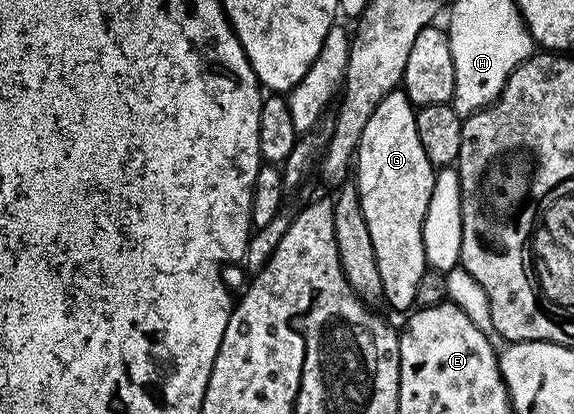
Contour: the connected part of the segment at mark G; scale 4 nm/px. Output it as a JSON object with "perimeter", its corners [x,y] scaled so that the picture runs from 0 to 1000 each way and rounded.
{"perimeter":[[[700,215],[676,225],[650,263],[636,321],[629,321],[622,382],[615,396],[615,432],[625,454],[629,514],[636,514],[636,543],[643,543],[643,572],[650,572],[650,611],[657,611],[657,650],[664,659],[667,722],[688,751],[709,756],[725,739],[726,688],[744,657],[744,623],[737,589],[737,536],[747,505],[747,476],[754,466],[760,406],[753,403],[740,360],[733,360],[733,331],[726,331],[725,261],[709,242]]]}

